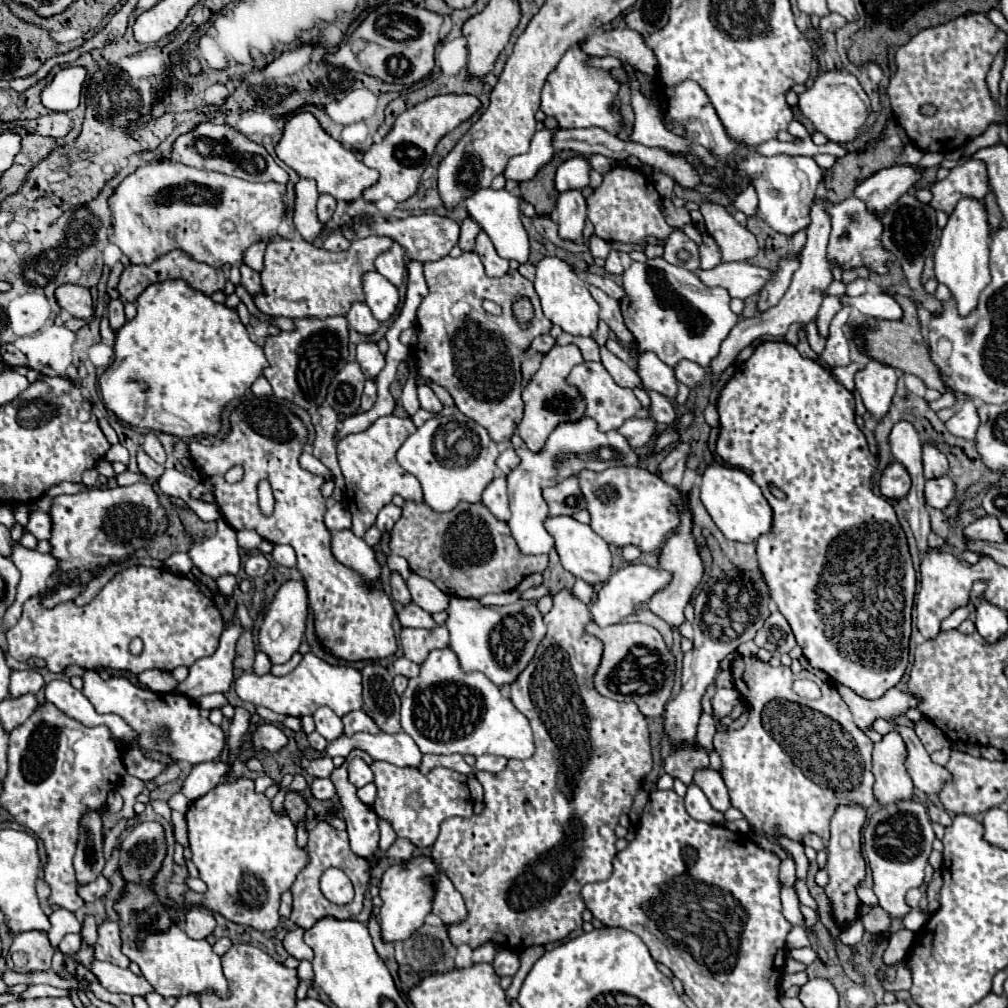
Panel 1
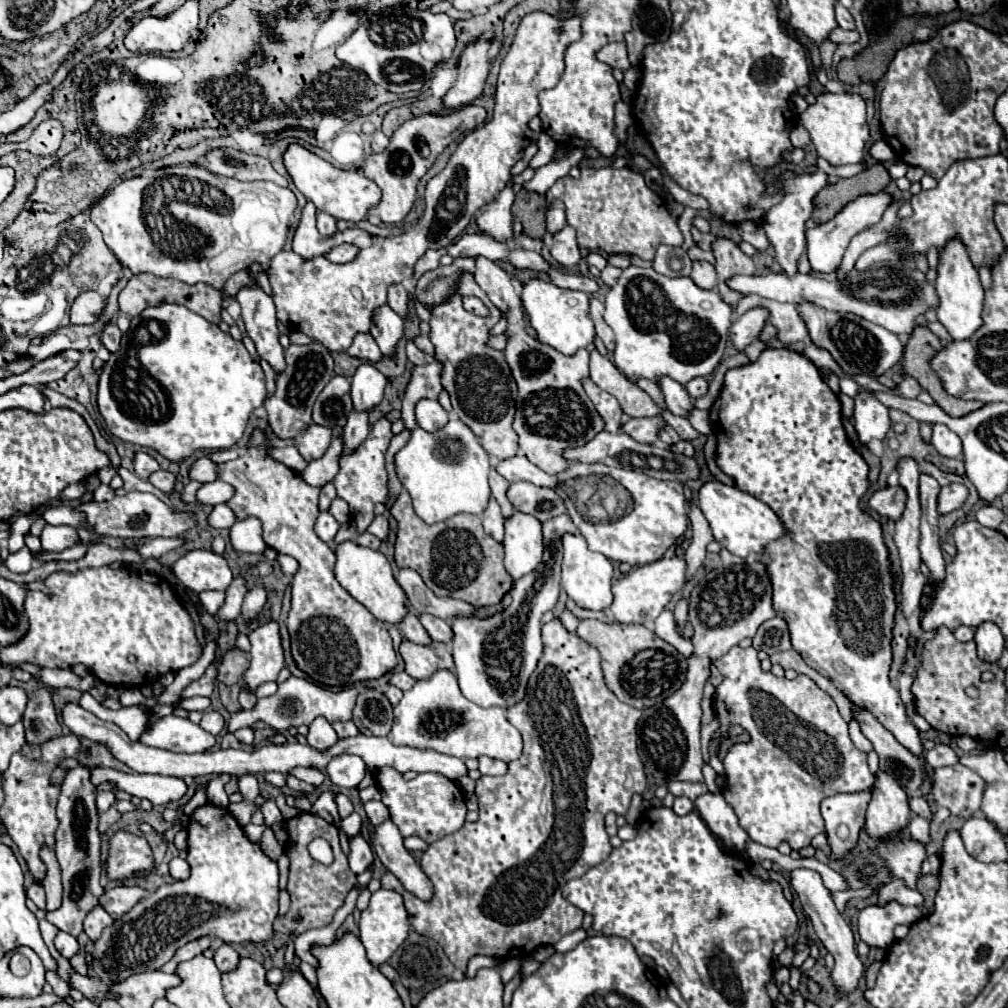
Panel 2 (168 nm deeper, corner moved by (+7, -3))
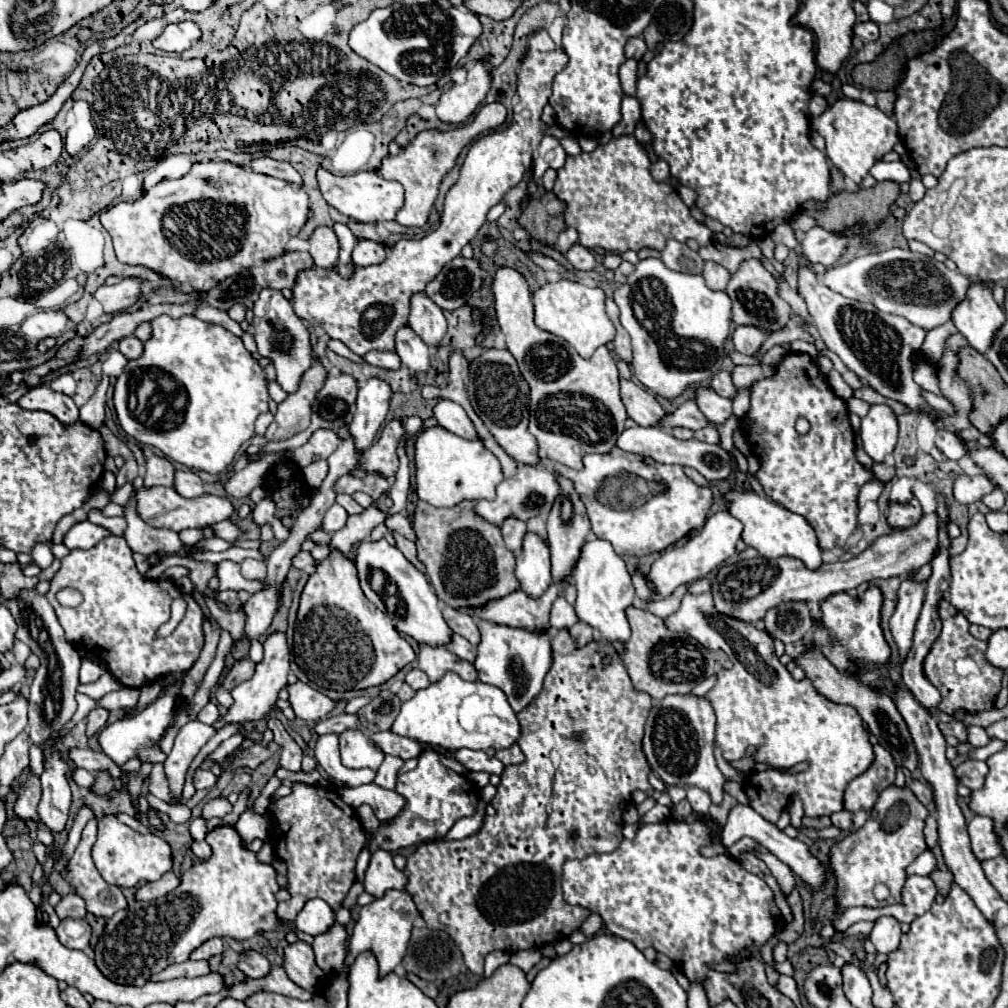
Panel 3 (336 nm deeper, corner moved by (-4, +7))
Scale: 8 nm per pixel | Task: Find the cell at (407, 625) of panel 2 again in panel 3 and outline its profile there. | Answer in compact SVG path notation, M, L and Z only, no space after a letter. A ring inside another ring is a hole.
M451 635L451 641L445 643L445 649L449 649L449 651L455 653L457 657L467 659L467 661L471 661L471 663L473 663L473 659L475 659L475 655L477 655L475 647L473 647L465 637L461 637L461 635Z

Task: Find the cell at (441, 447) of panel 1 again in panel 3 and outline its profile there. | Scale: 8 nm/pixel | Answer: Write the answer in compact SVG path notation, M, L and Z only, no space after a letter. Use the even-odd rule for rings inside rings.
M427 427L415 437L417 495L433 507L453 507L463 499L493 499L495 487L503 481L497 457L479 439L465 439L443 427Z

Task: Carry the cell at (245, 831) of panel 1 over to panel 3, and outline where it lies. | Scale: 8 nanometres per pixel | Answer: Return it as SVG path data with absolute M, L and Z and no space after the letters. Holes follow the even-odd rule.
M219 825L207 833L211 857L193 865L181 875L179 887L161 899L135 901L133 907L117 911L103 929L95 945L95 965L115 983L145 985L153 973L171 963L183 963L191 951L211 937L249 939L259 931L277 931L277 871L261 863L255 851L249 851L237 829Z

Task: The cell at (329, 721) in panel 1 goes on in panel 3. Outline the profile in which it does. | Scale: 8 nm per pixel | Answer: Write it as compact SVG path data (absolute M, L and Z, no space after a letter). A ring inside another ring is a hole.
M325 733L319 735L315 745L315 759L317 763L327 771L327 775L347 787L359 787L365 783L371 783L375 779L375 771L353 771L343 767L339 757L339 733Z

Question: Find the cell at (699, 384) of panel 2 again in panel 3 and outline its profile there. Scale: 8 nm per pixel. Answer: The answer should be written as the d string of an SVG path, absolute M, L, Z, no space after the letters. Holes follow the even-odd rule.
M719 371L717 375L711 377L711 389L723 397L735 397L735 393L737 393L731 383L731 375L727 371Z

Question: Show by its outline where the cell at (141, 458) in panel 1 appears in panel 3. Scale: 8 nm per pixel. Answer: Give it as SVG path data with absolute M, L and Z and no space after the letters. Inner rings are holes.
M175 471L175 491L181 497L201 497L205 493L203 481L193 471Z

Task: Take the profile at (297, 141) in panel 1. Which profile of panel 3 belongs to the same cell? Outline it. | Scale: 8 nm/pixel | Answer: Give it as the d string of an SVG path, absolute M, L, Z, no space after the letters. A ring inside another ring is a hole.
M323 167L317 169L317 183L325 201L335 207L339 213L361 221L361 223L379 223L395 219L397 207L403 203L403 187L397 181L387 181L377 171L359 171L355 175L335 175Z

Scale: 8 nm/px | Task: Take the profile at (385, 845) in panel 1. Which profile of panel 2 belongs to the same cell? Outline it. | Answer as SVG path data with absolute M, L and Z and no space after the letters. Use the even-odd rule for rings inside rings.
M366 801L364 803L364 809L366 809L366 815L368 815L368 819L372 821L372 823L382 823L384 819L388 819L388 809L386 809L386 805L382 805L382 801Z

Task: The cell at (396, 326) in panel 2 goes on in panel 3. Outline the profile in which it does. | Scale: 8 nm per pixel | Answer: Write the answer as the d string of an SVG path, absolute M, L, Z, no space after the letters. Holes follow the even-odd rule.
M403 325L395 333L395 351L401 357L401 363L417 373L425 373L431 365L431 353L425 341L409 327Z

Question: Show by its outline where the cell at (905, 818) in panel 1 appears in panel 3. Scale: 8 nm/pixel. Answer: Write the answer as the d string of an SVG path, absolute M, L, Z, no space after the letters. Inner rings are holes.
M879 917L869 933L871 943L875 945L877 953L891 953L897 949L901 937L901 923L895 917Z

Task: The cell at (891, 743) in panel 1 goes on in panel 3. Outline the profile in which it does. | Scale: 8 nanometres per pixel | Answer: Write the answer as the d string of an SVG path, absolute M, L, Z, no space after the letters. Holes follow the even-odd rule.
M889 785L879 795L867 823L859 831L849 833L831 849L831 869L837 875L837 897L841 909L857 905L883 907L887 903L899 901L899 893L907 877L905 867L927 849L923 839L923 823L927 815L929 811L907 785ZM877 883L887 885L891 891L885 901L877 901L873 895L873 887Z

